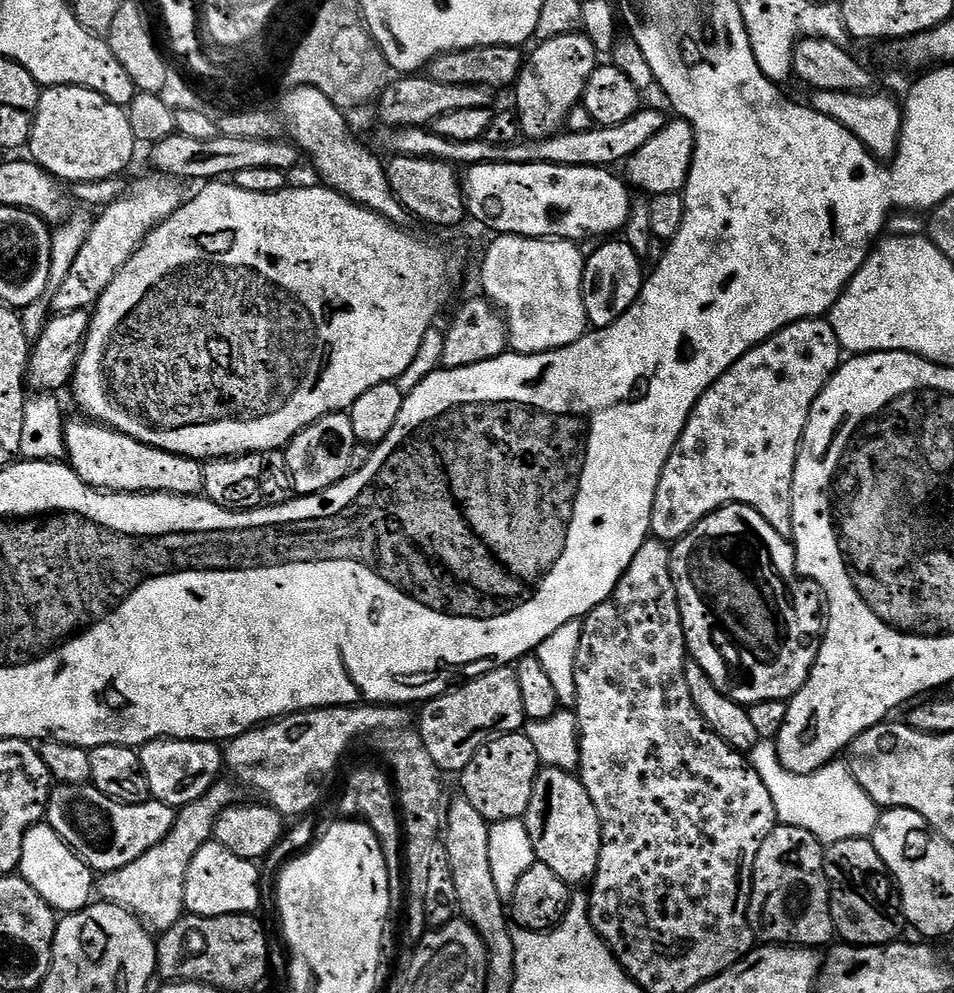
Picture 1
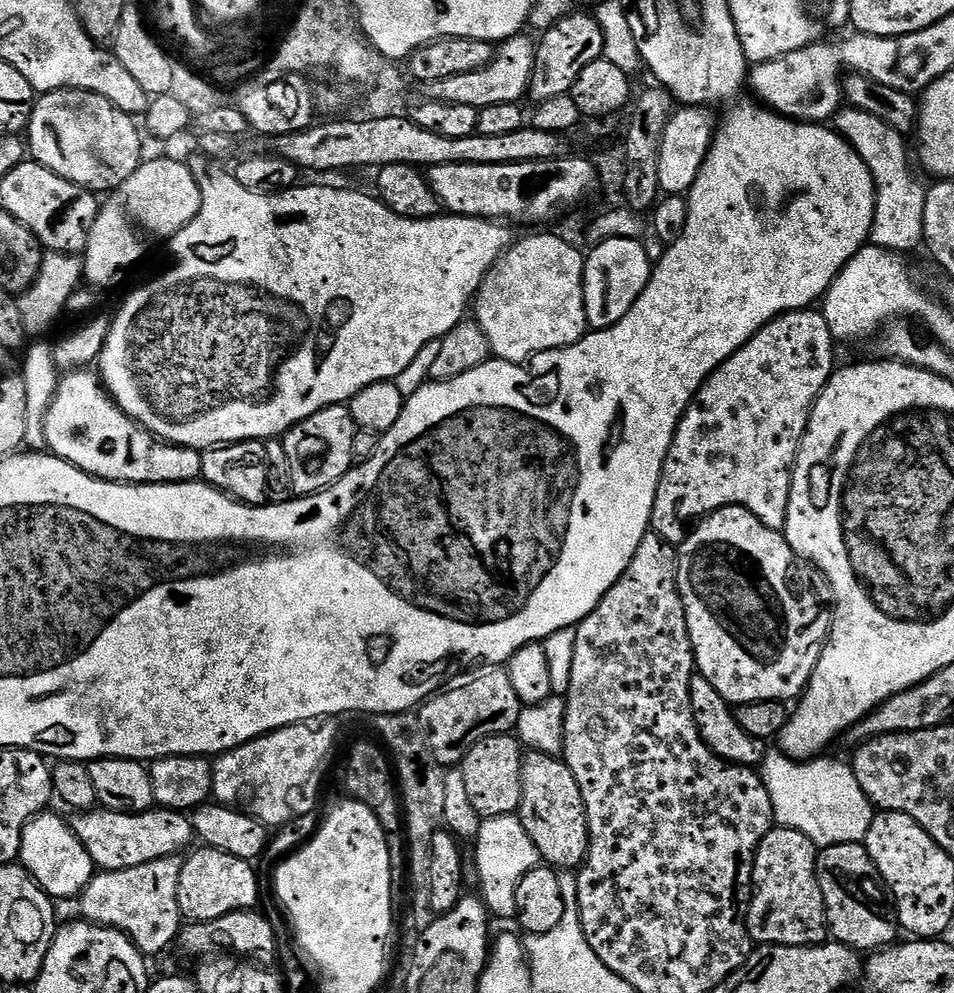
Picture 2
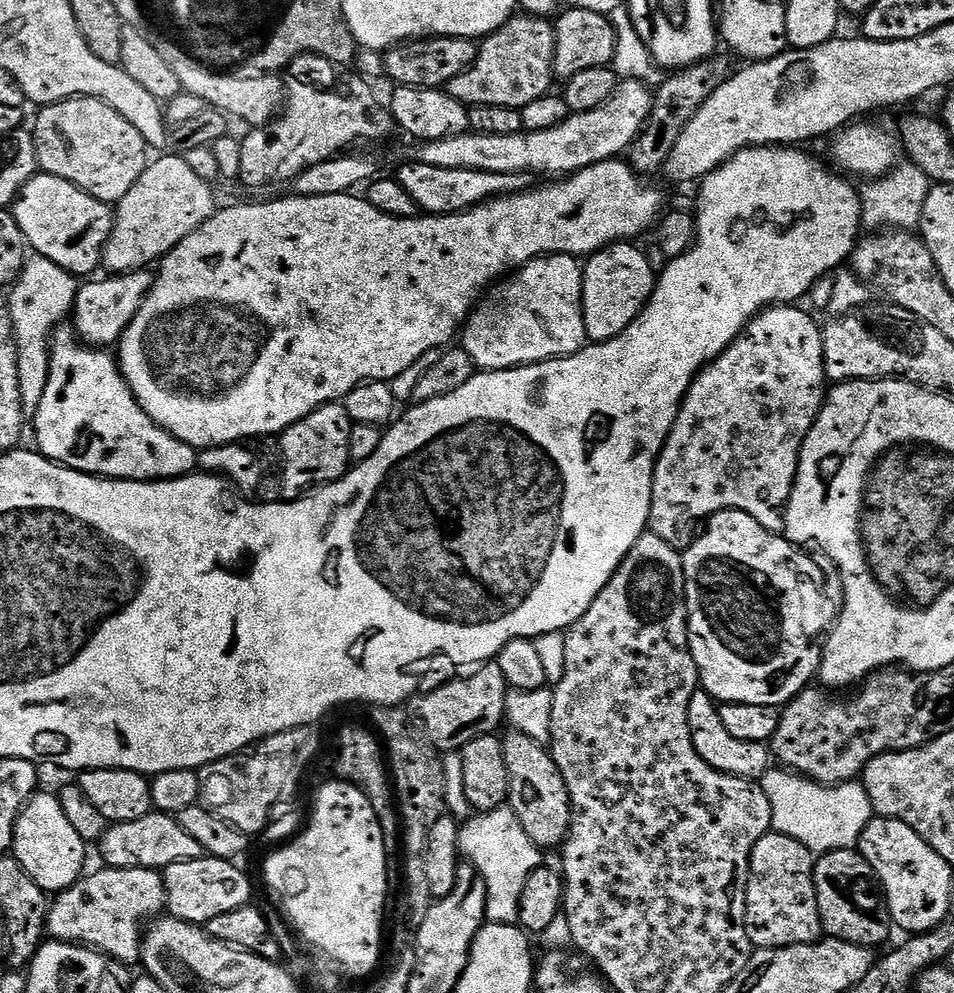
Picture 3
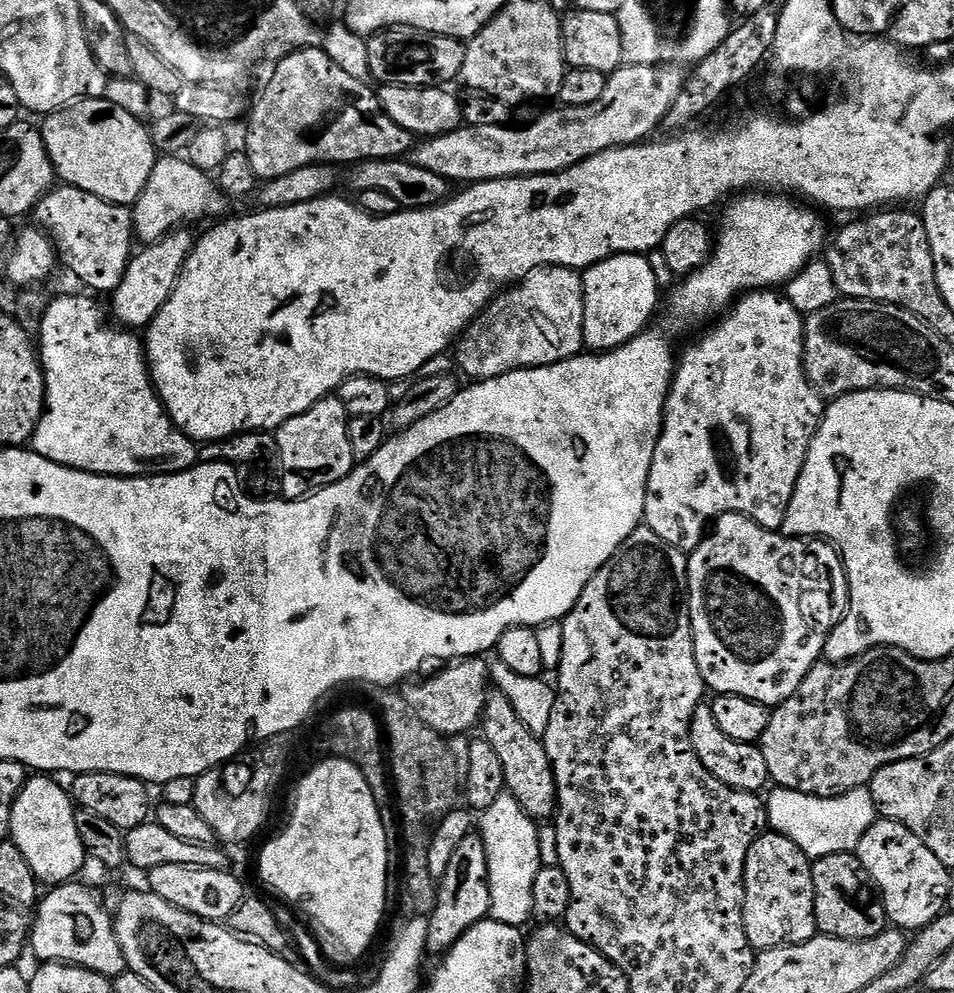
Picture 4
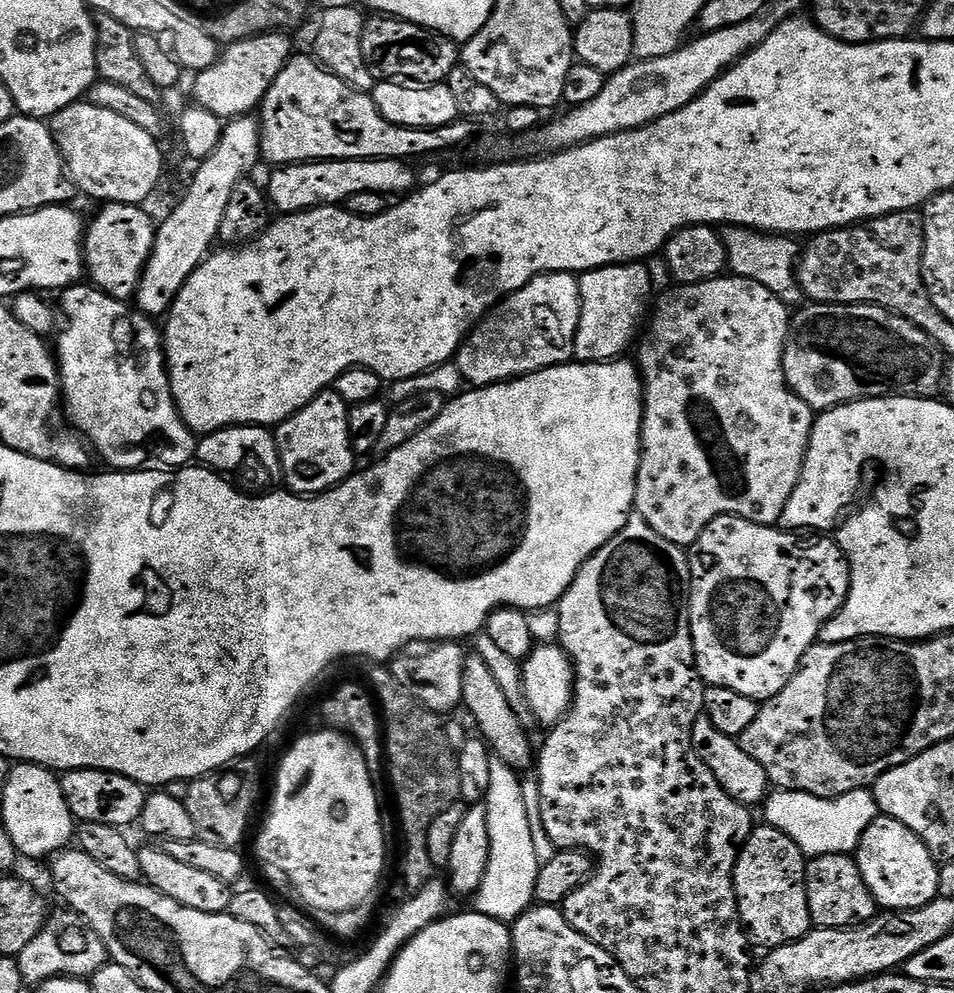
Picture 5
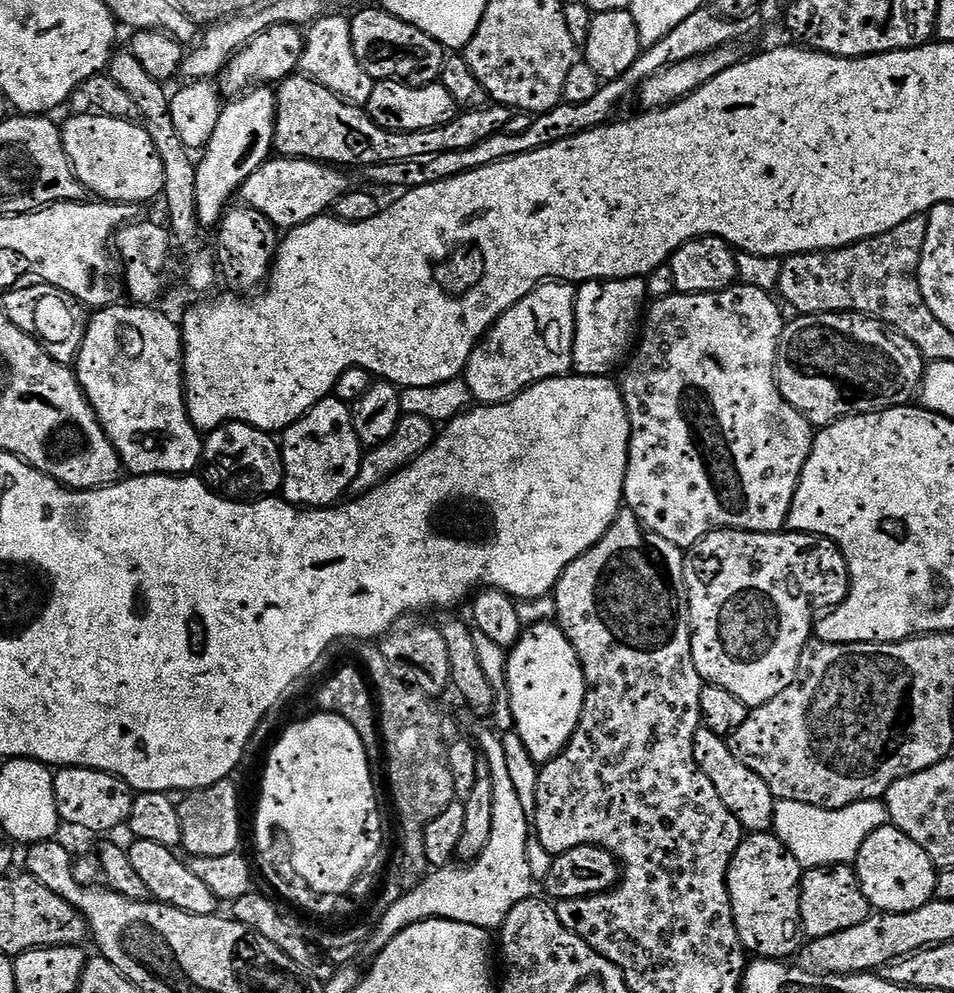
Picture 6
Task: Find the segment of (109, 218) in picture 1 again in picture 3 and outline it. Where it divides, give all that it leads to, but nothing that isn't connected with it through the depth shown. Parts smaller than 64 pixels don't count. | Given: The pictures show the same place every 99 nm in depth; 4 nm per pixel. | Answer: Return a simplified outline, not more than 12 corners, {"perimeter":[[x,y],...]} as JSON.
{"perimeter":[[178,154],[156,157],[114,210],[108,272],[163,259],[218,210]]}

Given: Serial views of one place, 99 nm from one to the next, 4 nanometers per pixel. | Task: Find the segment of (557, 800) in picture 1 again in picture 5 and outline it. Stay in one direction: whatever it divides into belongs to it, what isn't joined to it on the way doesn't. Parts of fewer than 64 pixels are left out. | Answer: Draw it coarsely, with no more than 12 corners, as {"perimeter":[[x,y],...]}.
{"perimeter":[[465,655],[462,708],[479,739],[518,774],[534,764],[518,722],[490,666]]}

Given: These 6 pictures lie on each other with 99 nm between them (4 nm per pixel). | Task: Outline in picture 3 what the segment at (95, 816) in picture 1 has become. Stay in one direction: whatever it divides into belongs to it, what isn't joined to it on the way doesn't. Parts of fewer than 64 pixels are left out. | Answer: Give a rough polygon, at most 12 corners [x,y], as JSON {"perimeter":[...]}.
{"perimeter":[[153,812],[112,824],[110,868],[163,870],[206,853],[179,819]]}

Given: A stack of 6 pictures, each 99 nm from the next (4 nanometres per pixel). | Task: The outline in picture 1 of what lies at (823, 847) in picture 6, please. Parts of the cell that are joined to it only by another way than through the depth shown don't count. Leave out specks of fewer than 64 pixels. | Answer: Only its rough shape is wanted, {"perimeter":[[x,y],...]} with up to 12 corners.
{"perimeter":[[761,739],[750,763],[780,824],[825,846],[871,837],[881,809],[847,763],[809,776]]}

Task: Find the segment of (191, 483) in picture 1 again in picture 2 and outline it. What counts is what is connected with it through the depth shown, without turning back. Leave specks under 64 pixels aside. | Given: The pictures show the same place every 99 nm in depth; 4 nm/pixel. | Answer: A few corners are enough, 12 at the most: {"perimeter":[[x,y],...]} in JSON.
{"perimeter":[[92,370],[61,379],[47,451],[97,480],[187,484],[201,453],[120,411]]}

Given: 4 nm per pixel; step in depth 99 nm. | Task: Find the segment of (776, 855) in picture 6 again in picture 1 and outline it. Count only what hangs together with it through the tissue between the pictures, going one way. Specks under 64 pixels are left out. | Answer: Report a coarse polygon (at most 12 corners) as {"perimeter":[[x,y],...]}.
{"perimeter":[[780,824],[752,871],[768,946],[833,943],[824,849]]}

